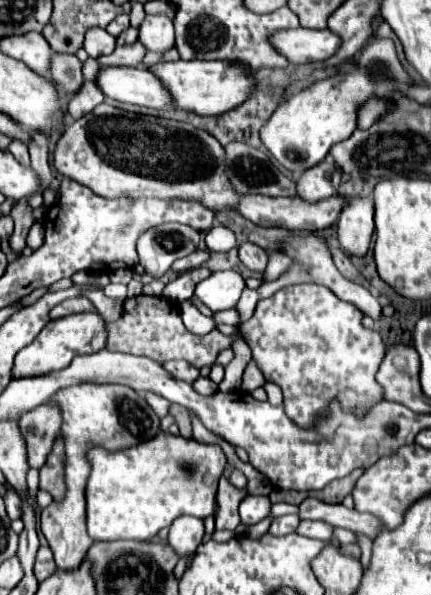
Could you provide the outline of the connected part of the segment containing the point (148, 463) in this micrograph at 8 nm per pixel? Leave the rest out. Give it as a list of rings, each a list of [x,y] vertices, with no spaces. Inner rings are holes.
[[[158,433],[156,437],[122,449],[108,451],[104,447],[94,447],[86,453],[88,463],[92,467],[88,483],[86,483],[86,525],[88,535],[94,541],[116,541],[116,539],[152,539],[162,527],[170,527],[172,521],[180,515],[192,515],[204,519],[214,515],[216,507],[216,487],[218,479],[226,467],[226,455],[218,445],[198,443],[196,439],[186,439],[182,435]]]

